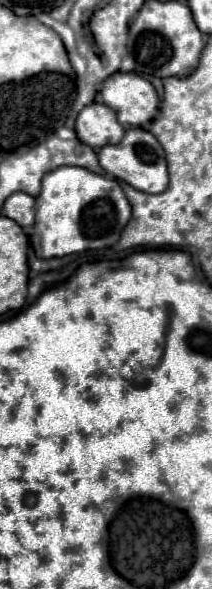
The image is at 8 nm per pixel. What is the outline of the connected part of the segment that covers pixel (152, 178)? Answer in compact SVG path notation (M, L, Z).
M129 128L117 146L111 146L111 144L103 146L99 150L99 164L109 176L123 180L141 192L157 194L157 192L163 192L169 184L165 152L157 142L157 138L143 128Z

